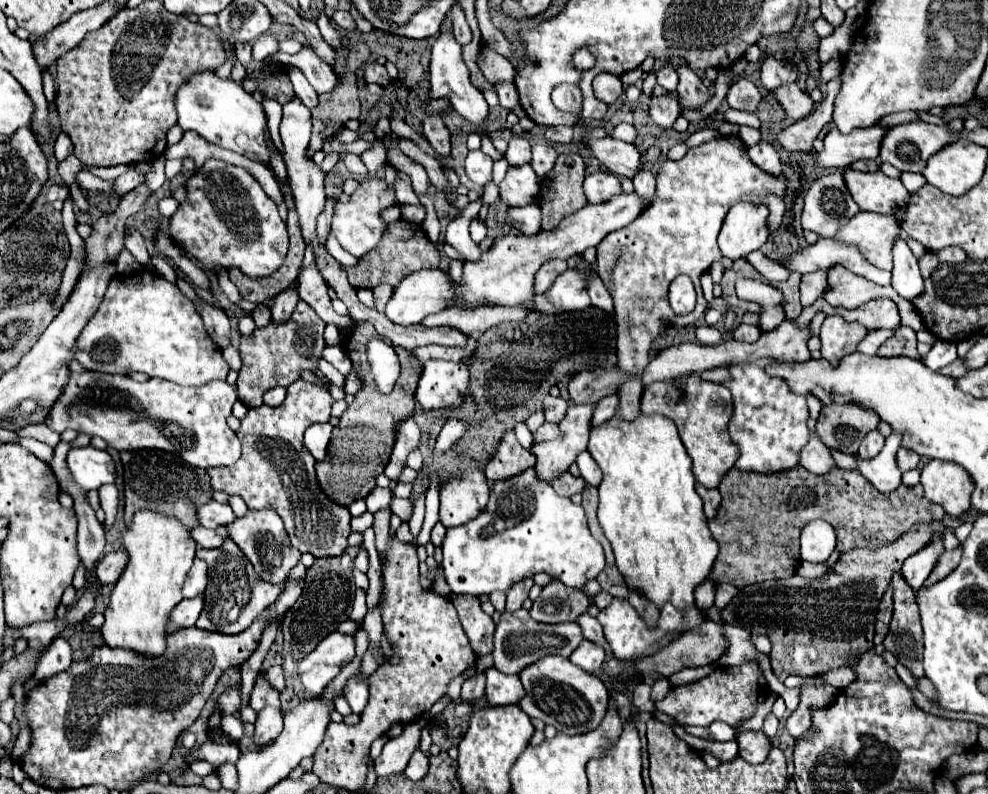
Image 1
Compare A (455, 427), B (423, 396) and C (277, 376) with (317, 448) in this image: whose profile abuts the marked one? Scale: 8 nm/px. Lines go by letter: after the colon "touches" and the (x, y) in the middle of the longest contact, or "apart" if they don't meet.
A: apart
B: apart
C: apart

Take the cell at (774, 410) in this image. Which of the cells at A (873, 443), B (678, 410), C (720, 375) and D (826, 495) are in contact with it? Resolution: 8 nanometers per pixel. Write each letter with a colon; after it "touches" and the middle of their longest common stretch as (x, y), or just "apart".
A: apart
B: touches (729, 421)
C: touches (729, 375)
D: touches (765, 473)

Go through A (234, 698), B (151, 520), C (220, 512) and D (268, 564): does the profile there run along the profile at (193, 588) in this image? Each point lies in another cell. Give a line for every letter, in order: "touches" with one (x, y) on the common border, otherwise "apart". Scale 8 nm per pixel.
A: apart
B: touches (185, 577)
C: apart
D: apart

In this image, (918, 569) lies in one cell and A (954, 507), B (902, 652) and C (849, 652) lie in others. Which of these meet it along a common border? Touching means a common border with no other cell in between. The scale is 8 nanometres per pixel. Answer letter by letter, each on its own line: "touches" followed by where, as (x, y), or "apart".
A: apart
B: touches (906, 582)
C: touches (918, 551)

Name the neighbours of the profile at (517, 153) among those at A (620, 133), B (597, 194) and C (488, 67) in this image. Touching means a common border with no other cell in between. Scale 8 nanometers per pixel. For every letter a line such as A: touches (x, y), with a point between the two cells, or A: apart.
A: apart
B: apart
C: apart

